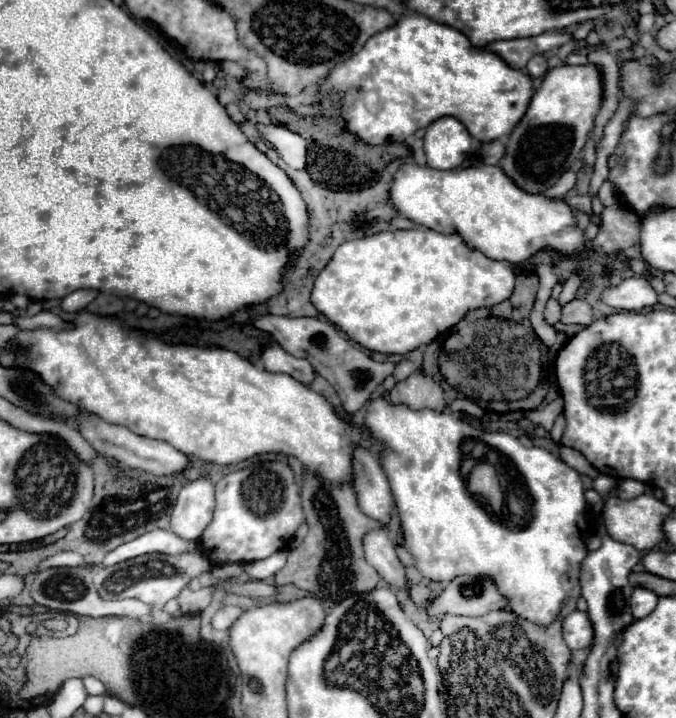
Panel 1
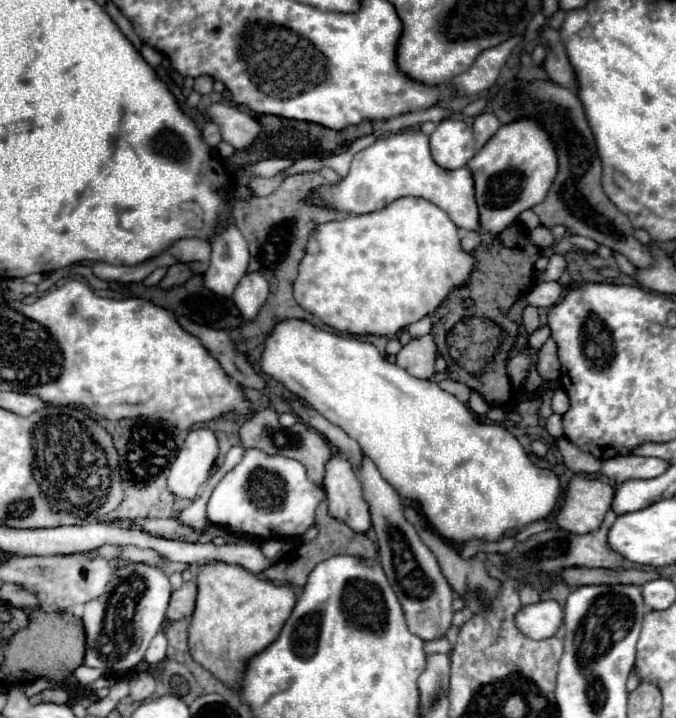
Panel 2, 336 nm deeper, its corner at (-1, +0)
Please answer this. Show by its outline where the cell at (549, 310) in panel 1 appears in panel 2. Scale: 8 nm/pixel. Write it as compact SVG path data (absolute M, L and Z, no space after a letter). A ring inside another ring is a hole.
M526 306L524 312L522 312L522 324L524 324L526 332L532 334L532 332L540 326L540 320L538 320L538 308L534 308L534 306Z

